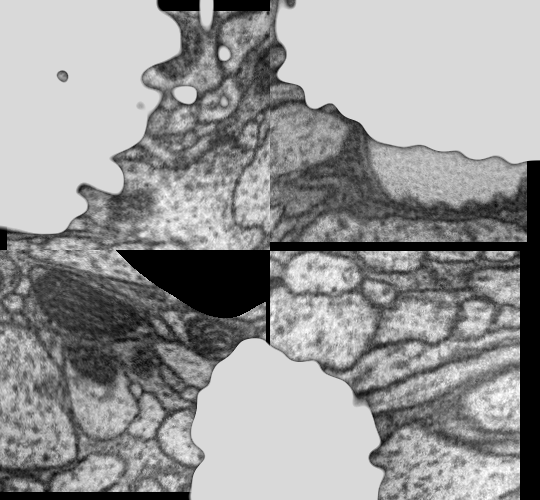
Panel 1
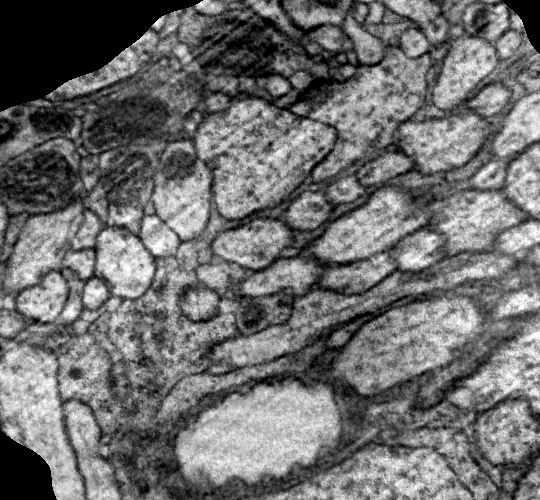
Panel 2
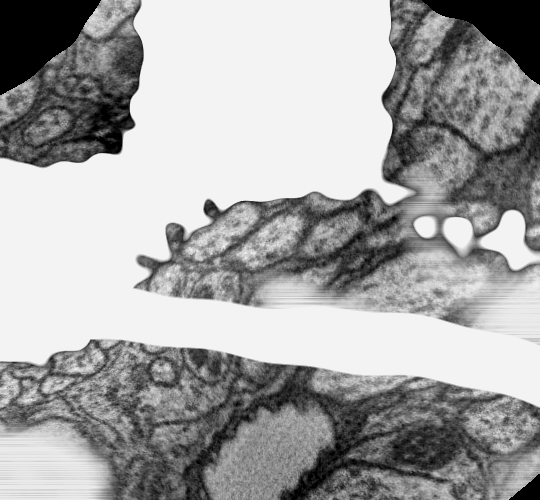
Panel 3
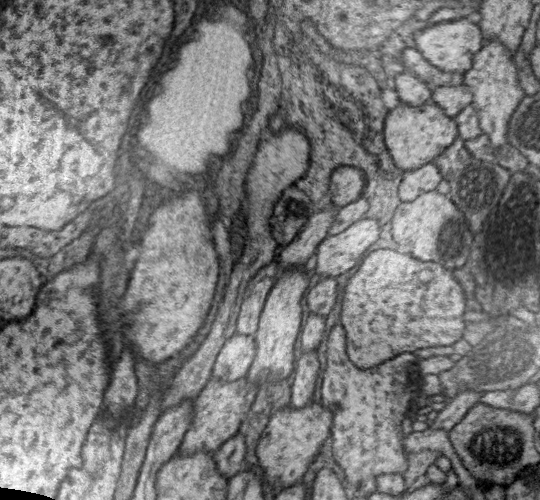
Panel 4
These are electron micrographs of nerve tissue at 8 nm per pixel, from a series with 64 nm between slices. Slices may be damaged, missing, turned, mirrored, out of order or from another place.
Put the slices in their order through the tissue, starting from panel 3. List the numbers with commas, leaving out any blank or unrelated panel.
3, 2, 4, 1

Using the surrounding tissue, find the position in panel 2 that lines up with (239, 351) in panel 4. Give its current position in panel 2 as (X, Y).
(399, 254)

